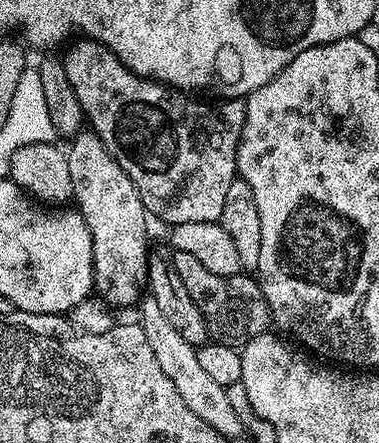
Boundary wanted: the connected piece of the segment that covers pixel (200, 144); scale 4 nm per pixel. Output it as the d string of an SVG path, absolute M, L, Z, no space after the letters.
M81 37L74 43L77 44L63 55L71 89L75 89L75 97L79 97L86 124L97 134L99 141L107 145L107 153L123 165L123 173L135 181L135 189L139 189L146 212L154 220L162 219L166 225L191 221L218 222L227 198L227 188L233 179L238 178L237 150L243 133L245 99L200 103L197 100L200 98L192 94L167 87L156 79L136 75L99 41Z

